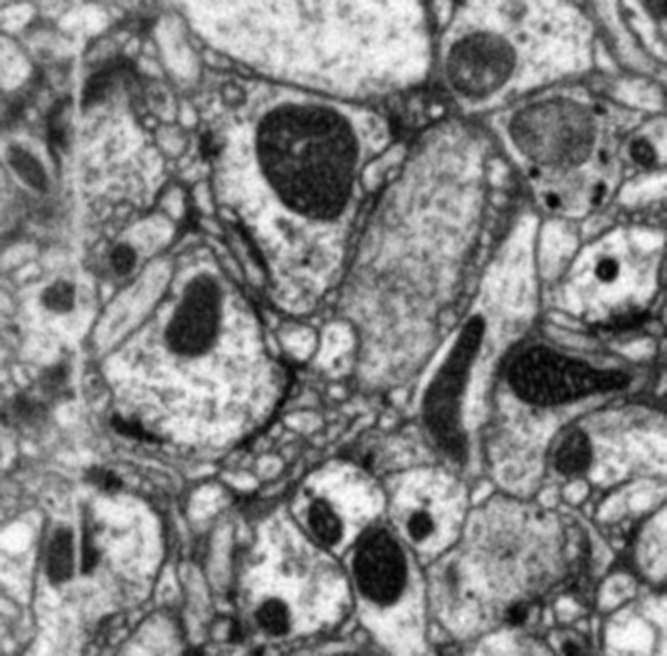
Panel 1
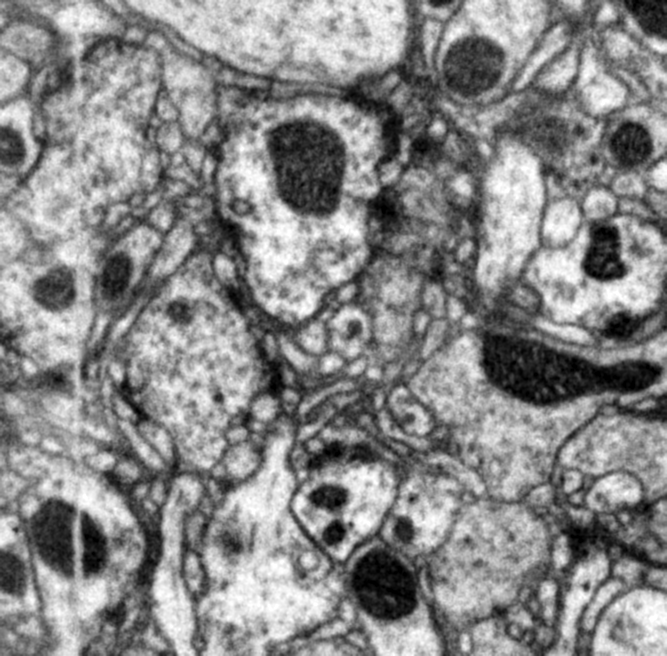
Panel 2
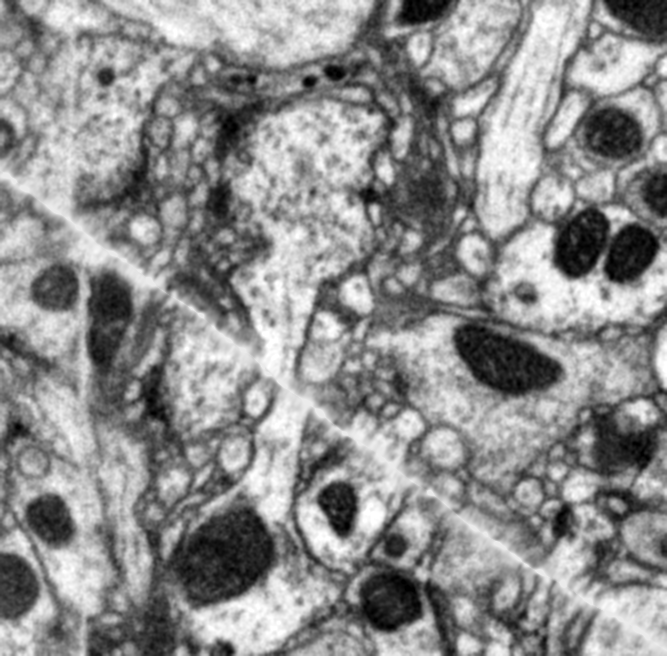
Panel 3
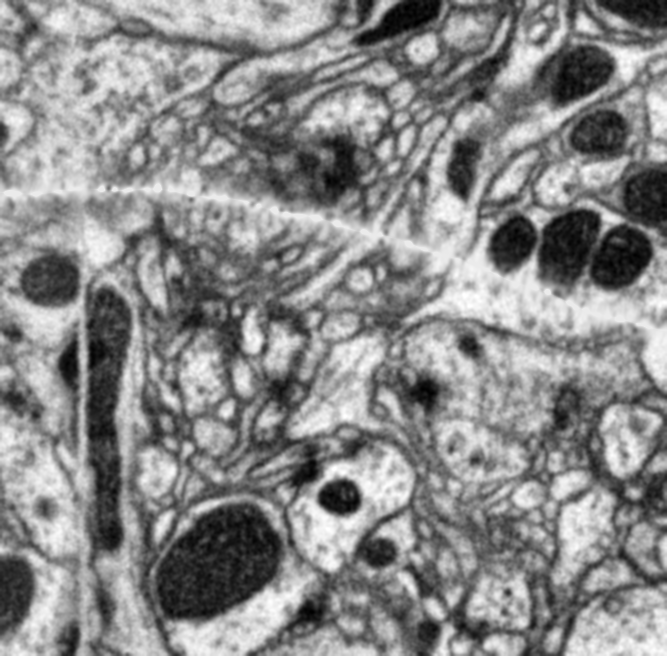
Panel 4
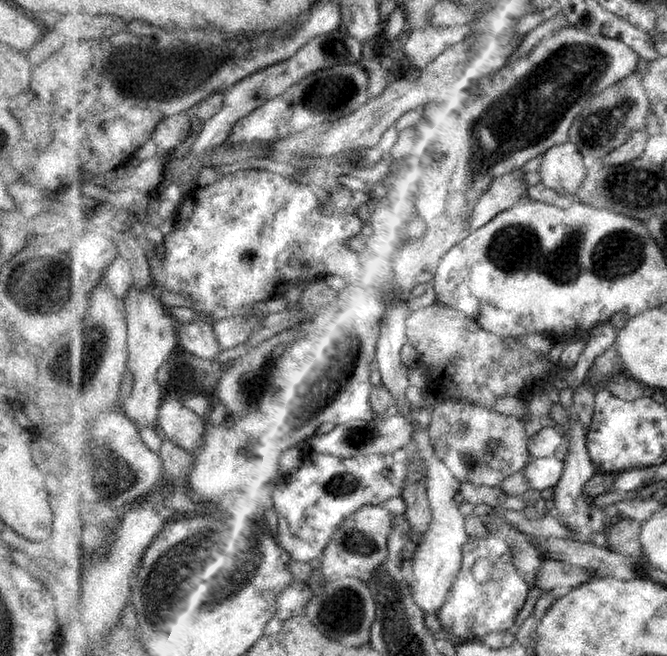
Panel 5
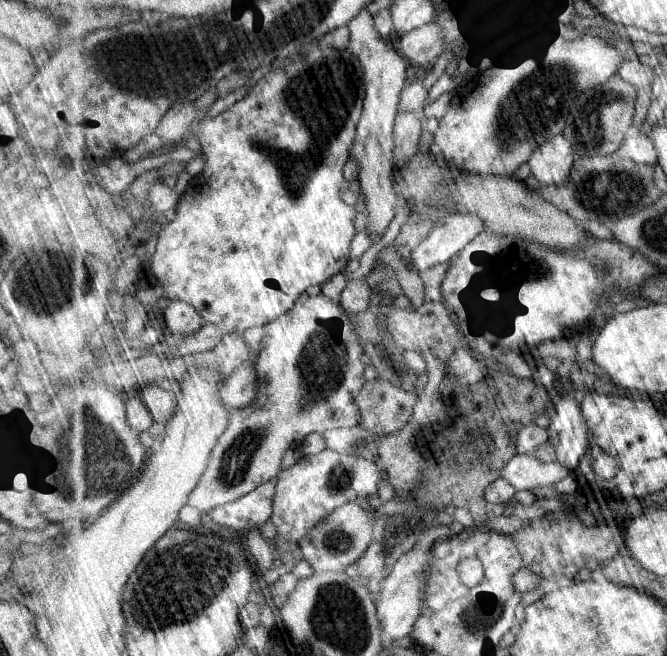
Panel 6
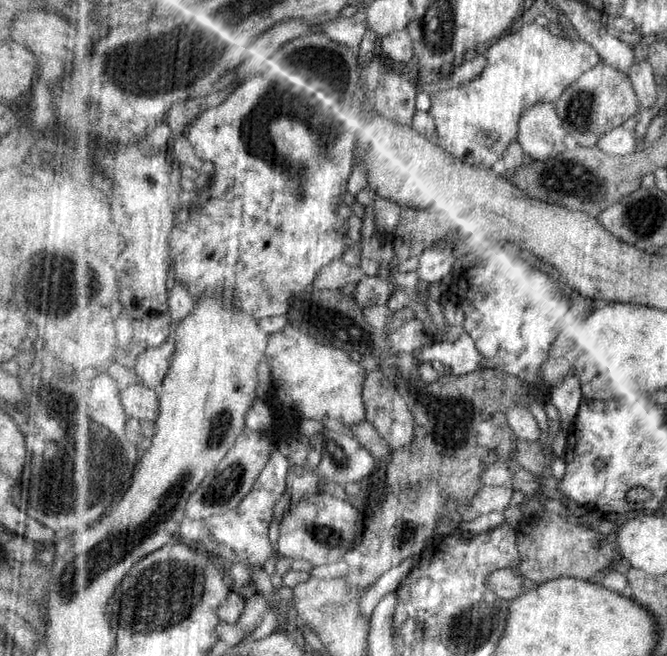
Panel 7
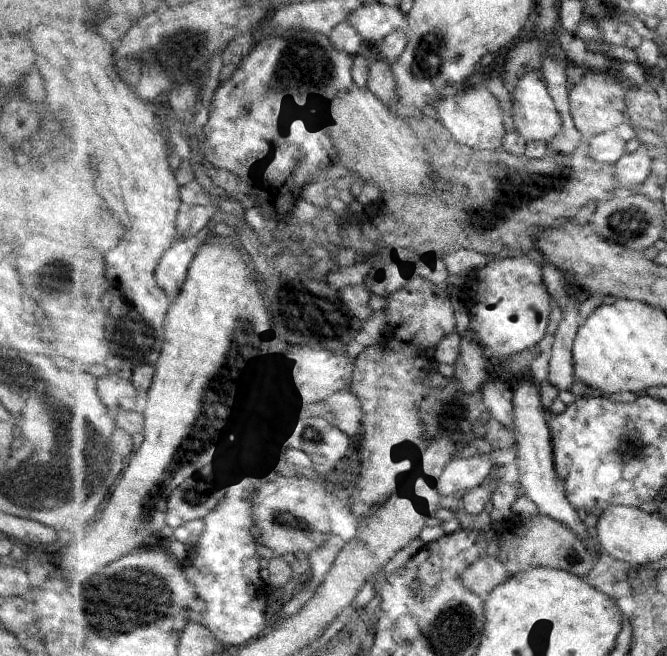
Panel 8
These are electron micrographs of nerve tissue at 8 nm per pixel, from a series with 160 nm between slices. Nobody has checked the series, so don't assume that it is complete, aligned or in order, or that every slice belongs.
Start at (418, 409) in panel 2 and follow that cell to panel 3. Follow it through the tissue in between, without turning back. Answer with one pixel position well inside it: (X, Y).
(352, 498)

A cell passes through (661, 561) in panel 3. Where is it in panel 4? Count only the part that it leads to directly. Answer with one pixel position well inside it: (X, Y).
(641, 547)

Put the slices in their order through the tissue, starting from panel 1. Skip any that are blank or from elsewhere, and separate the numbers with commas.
1, 2, 3, 4, 5, 6, 7, 8

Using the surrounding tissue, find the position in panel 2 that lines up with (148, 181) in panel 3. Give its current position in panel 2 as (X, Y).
(153, 185)

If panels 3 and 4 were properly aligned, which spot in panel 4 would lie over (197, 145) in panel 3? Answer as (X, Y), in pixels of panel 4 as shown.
(196, 148)

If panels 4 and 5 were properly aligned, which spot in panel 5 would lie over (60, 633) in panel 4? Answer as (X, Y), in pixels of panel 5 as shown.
(51, 637)

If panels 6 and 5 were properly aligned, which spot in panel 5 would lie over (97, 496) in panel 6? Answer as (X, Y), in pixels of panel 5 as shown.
(94, 501)

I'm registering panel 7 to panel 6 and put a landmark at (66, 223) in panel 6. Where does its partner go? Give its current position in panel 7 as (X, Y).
(70, 227)

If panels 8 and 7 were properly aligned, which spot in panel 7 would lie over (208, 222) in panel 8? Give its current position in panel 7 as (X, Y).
(212, 226)

